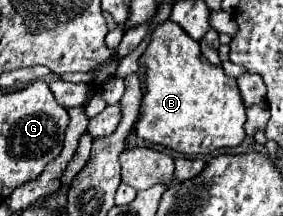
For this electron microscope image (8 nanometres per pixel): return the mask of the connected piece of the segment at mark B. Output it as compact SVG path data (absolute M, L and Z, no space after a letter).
M171 19L159 23L151 33L151 41L145 53L139 59L139 65L145 67L145 95L141 99L139 121L135 125L135 133L151 143L169 147L179 153L209 153L221 147L235 147L243 141L245 131L245 107L237 89L237 81L227 77L221 67L203 61L201 47L195 39L191 39L177 23Z

